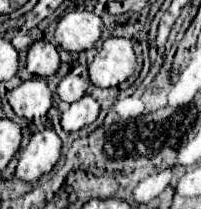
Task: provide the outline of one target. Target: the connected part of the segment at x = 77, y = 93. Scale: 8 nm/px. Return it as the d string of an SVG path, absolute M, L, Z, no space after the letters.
M67 75L61 79L61 83L57 85L57 95L67 101L67 103L75 103L79 101L85 91L89 87L89 81L85 81L83 77L73 77L73 75Z

